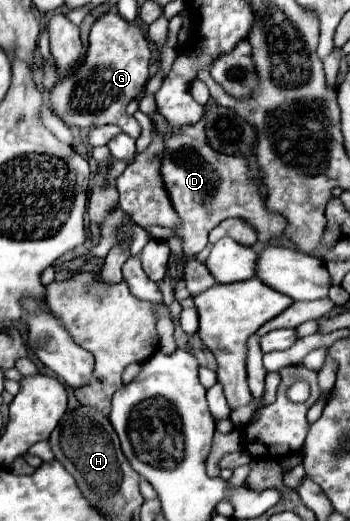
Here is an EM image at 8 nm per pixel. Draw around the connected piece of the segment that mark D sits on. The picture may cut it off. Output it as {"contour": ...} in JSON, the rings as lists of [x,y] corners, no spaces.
{"contour":[[[158,116],[158,132],[162,132],[166,140],[166,158],[162,162],[164,182],[166,182],[170,200],[182,220],[182,226],[176,230],[168,230],[160,226],[146,228],[152,234],[152,238],[168,240],[172,234],[178,234],[182,236],[182,242],[184,242],[184,254],[196,256],[208,244],[210,230],[226,218],[248,220],[258,232],[258,240],[264,244],[284,234],[282,228],[286,228],[286,220],[282,220],[280,216],[274,216],[274,212],[270,212],[264,206],[264,200],[260,198],[256,184],[250,180],[248,162],[242,156],[226,156],[226,154],[214,152],[206,144],[204,118],[196,126],[182,128],[182,132],[174,132],[174,136],[170,136],[170,132],[166,132],[166,120]]]}

